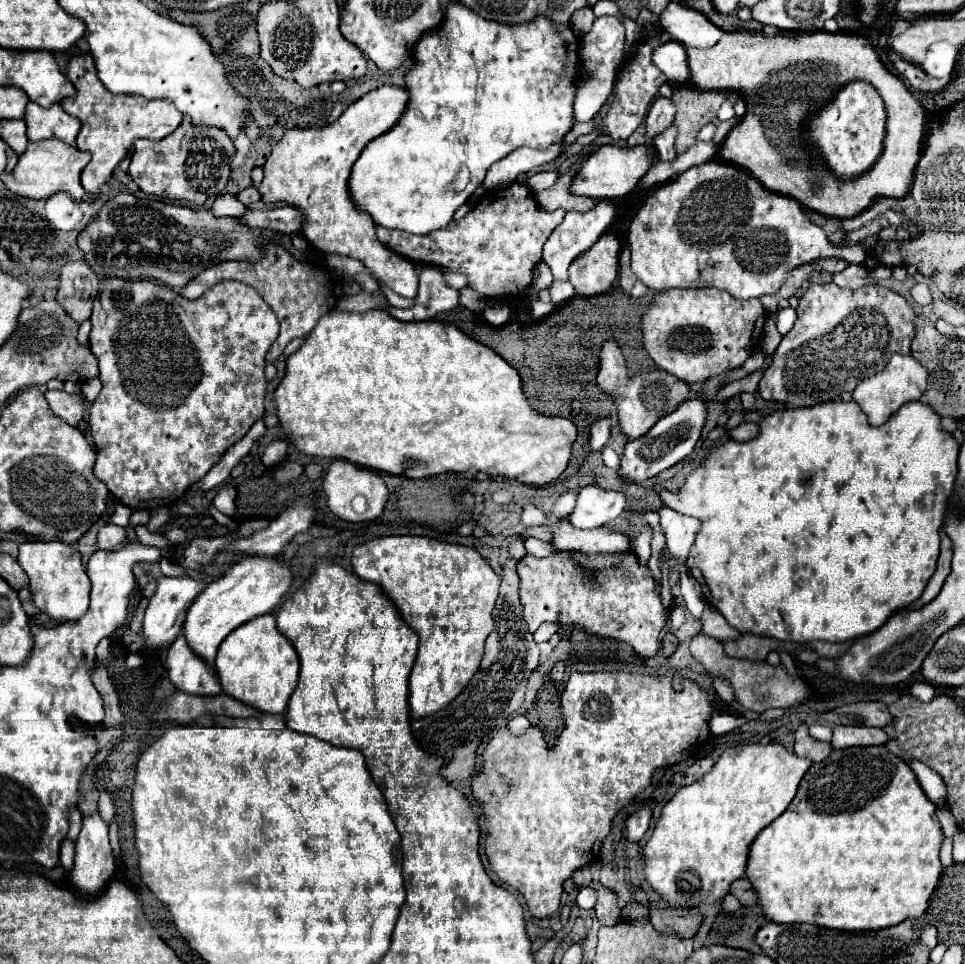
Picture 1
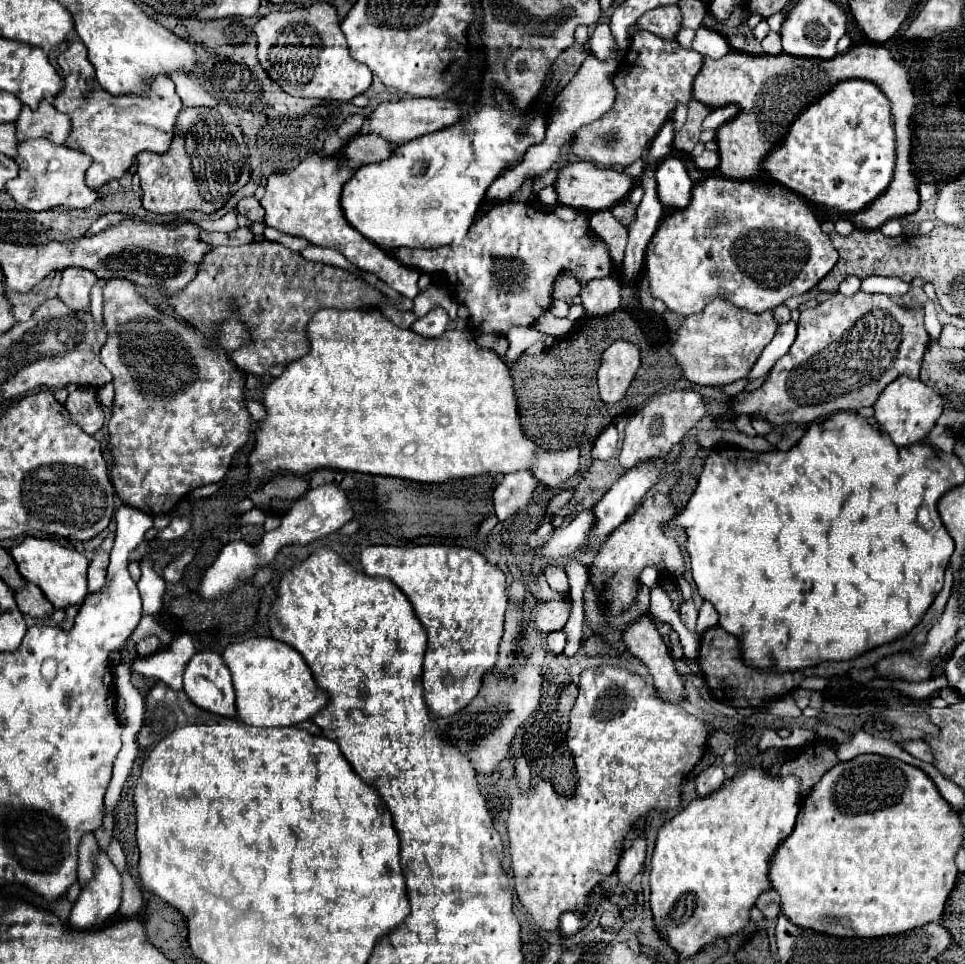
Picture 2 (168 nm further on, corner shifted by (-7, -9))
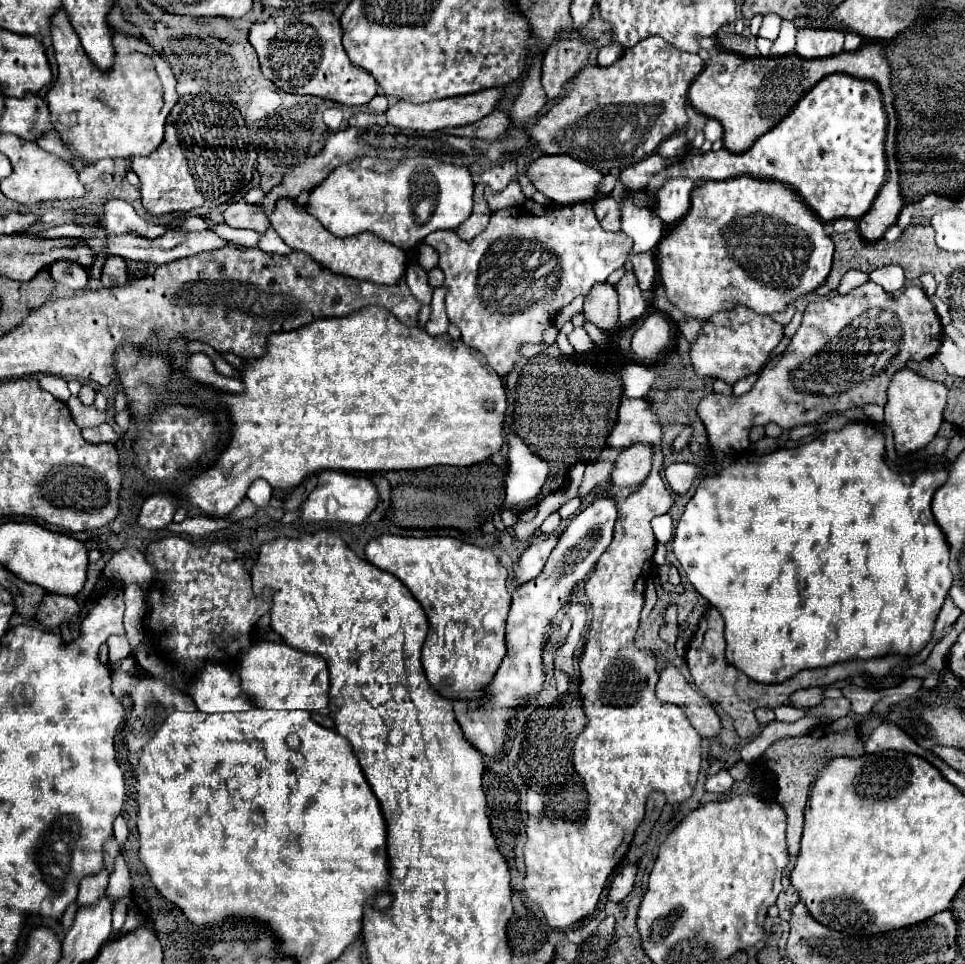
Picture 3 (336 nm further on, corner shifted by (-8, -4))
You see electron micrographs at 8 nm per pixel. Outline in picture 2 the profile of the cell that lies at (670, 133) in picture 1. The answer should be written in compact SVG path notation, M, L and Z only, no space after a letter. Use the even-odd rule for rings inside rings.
M668 156L656 168L658 198L666 210L682 210L692 198L692 180L680 158Z

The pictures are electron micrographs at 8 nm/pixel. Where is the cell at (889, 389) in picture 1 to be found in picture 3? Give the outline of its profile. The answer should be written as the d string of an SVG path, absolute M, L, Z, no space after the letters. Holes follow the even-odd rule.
M901 369L893 375L887 389L885 405L885 423L893 429L895 447L899 453L909 453L925 447L939 431L943 423L943 407L947 401L947 387L943 383L925 379L911 369Z

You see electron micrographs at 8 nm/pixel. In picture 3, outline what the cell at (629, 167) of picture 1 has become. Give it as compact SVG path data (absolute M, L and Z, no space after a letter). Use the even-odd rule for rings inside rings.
M543 155L531 163L527 175L535 183L537 191L545 193L557 205L575 205L579 201L595 201L601 197L599 183L603 181L603 173L571 155Z

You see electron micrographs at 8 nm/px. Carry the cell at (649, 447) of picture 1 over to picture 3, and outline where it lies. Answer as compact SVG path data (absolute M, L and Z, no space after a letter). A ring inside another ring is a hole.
M599 497L589 507L585 507L577 517L573 517L563 531L559 545L553 549L551 557L545 563L545 569L539 577L527 581L517 587L513 593L513 603L507 617L507 655L495 673L493 681L485 689L491 693L489 705L479 705L479 701L455 701L455 715L461 723L465 737L487 757L497 757L503 749L507 721L513 715L513 707L531 699L543 685L543 647L545 647L545 631L553 617L561 611L565 603L569 603L569 595L575 583L583 581L587 573L595 567L601 553L609 547L613 539L613 527L617 521L617 505L615 499Z

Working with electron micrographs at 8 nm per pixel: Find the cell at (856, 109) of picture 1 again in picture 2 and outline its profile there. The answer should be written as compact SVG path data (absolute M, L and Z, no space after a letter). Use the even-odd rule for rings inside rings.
M846 80L846 82L838 82L838 86L830 90L830 94L810 104L792 122L784 142L764 158L762 172L772 180L780 182L782 186L798 192L826 214L850 216L864 210L872 200L876 200L888 188L892 180L894 160L896 160L896 140L894 140L888 98L872 82Z

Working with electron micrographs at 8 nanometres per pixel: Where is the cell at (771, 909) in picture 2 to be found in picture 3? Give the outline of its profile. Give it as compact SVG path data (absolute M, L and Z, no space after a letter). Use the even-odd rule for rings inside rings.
M843 717L837 719L835 723L825 723L825 725L817 725L815 729L807 731L805 735L799 737L789 737L789 739L781 739L775 745L771 745L765 755L763 755L763 763L775 773L777 777L777 801L783 803L785 811L787 811L787 845L789 845L789 867L787 867L787 879L783 879L783 891L777 897L777 907L779 907L779 917L789 921L791 917L791 909L797 901L799 895L795 893L795 889L789 883L789 869L793 867L793 861L799 853L799 837L801 837L801 829L803 829L803 809L809 797L809 787L817 775L817 771L827 765L833 757L859 757L863 755L863 741L857 733L855 721L853 717Z

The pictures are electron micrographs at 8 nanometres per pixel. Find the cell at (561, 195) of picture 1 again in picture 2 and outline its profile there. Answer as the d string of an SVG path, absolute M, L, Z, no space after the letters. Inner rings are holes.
M610 210L594 212L590 216L590 226L602 240L608 242L614 266L616 266L616 270L620 270L624 262L624 248L628 242L628 230L612 216Z

